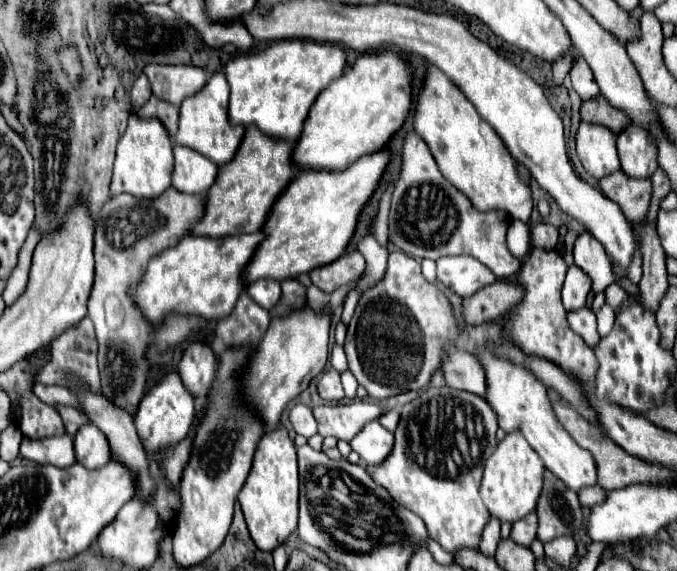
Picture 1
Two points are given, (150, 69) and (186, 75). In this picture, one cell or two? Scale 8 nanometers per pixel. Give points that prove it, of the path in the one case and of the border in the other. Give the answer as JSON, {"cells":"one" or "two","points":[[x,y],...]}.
{"cells":"one","points":[[169,70]]}

